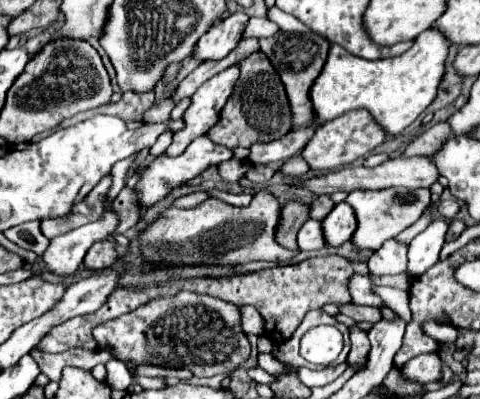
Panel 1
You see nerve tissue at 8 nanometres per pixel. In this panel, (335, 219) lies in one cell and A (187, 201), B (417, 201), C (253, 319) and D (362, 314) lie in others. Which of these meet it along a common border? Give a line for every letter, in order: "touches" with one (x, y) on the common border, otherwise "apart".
A: apart
B: touches (354, 216)
C: apart
D: apart

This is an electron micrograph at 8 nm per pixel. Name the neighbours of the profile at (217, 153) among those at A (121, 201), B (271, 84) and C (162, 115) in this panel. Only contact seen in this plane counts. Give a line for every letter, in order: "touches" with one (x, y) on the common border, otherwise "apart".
A: touches (137, 199)
B: touches (218, 143)
C: apart

